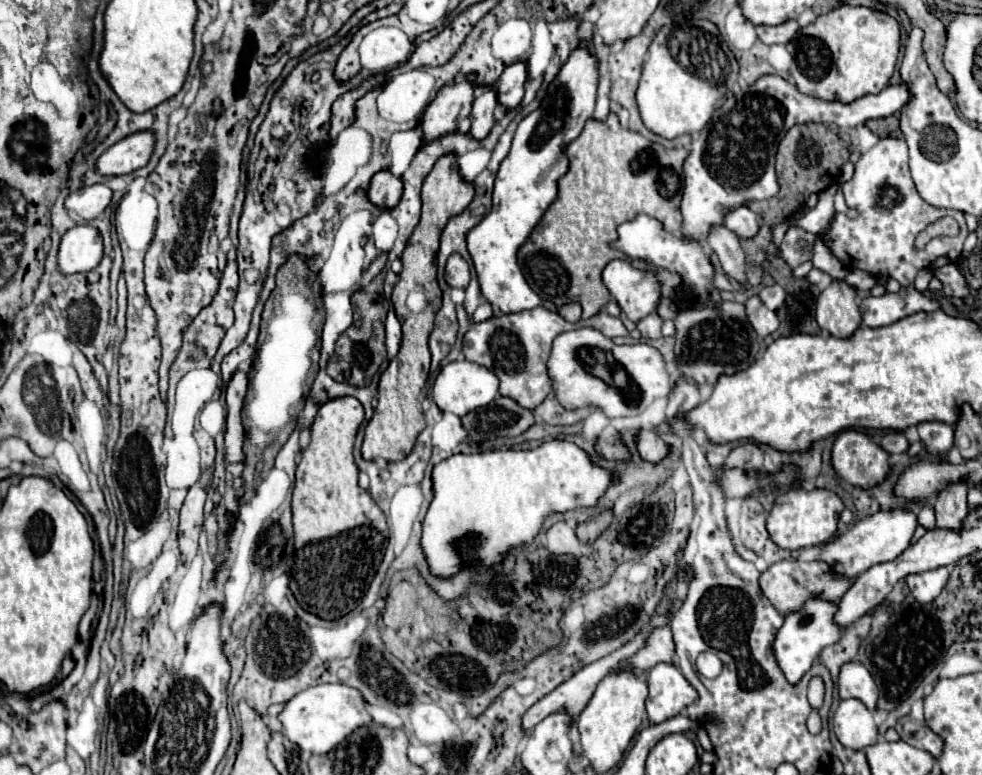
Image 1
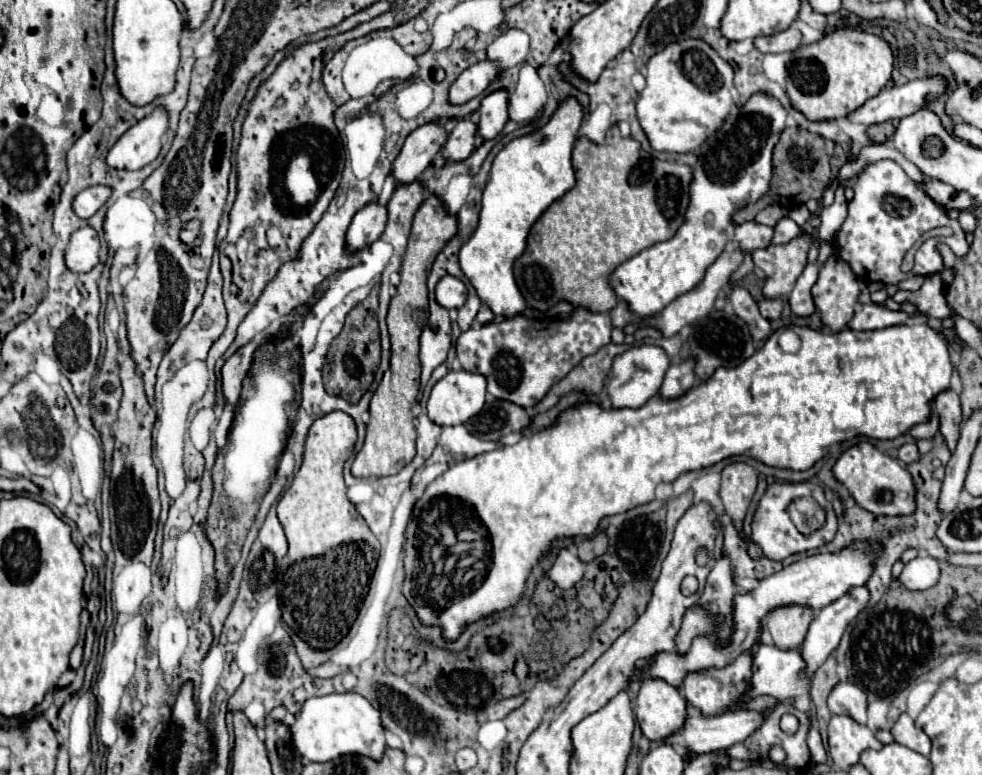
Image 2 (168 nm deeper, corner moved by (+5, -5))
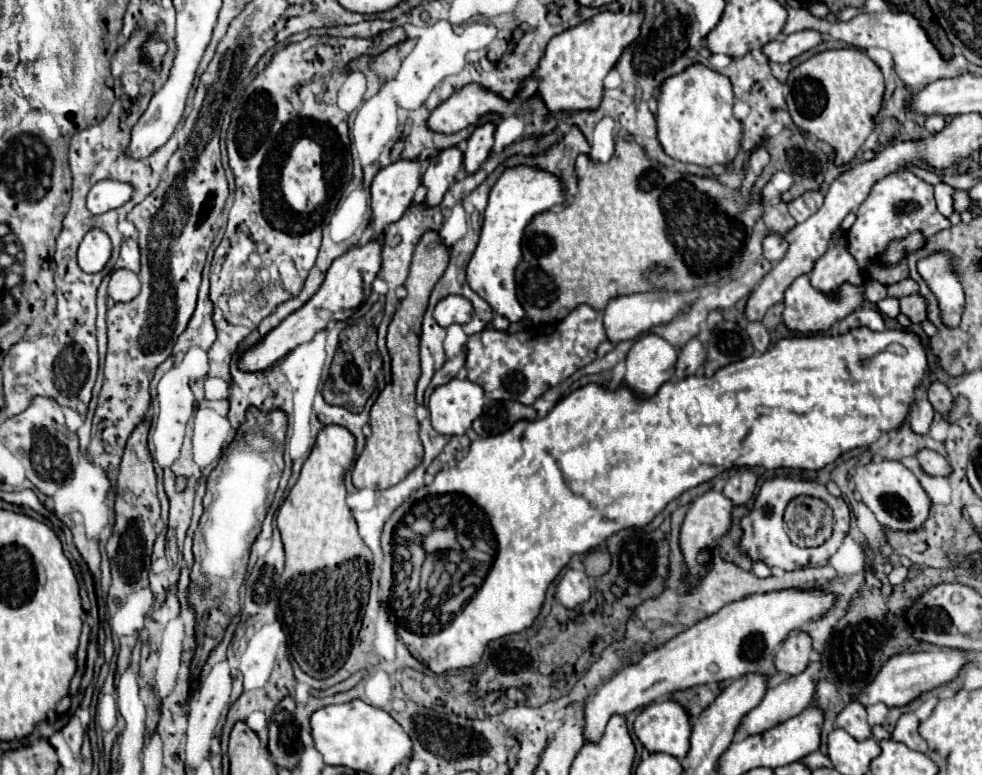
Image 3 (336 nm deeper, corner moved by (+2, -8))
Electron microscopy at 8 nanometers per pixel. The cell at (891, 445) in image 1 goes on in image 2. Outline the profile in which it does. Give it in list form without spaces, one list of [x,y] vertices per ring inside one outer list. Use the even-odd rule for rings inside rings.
[[[905,443],[899,447],[897,451],[897,459],[903,461],[903,463],[913,463],[919,459],[919,451],[917,451],[917,445],[915,443]]]

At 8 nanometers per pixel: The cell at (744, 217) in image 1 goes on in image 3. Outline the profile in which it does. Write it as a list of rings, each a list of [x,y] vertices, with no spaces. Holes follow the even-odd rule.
[[[766,236],[764,238],[764,258],[770,262],[778,262],[784,258],[788,250],[788,242],[782,236]]]

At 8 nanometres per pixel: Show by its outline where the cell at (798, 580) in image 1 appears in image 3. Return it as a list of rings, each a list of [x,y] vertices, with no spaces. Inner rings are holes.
[[[792,632],[778,648],[776,652],[776,670],[786,672],[788,676],[796,676],[804,672],[810,664],[810,654],[812,654],[812,640],[804,632]]]

